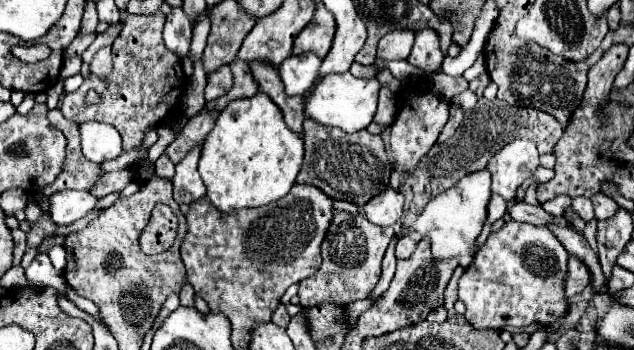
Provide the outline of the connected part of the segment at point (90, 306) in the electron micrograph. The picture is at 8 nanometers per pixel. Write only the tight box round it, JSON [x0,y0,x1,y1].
[66,282,104,324]

